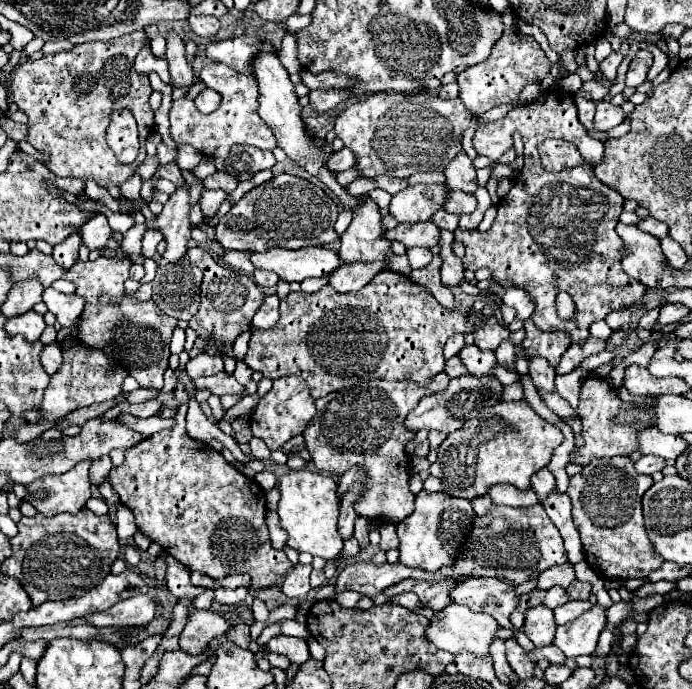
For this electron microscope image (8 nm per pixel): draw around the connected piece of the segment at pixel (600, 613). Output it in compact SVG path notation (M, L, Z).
M593 606L587 610L587 614L579 616L573 622L567 622L563 626L557 626L553 644L561 648L561 652L567 658L577 658L581 654L593 654L599 634L607 626L607 608Z

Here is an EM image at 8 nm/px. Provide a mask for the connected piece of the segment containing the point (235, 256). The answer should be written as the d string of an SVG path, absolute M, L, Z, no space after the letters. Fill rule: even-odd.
M229 250L225 252L225 256L221 258L225 266L229 266L231 270L237 270L237 272L243 272L243 274L253 274L255 272L255 266L251 264L249 260L251 254L247 252L235 252L235 250Z

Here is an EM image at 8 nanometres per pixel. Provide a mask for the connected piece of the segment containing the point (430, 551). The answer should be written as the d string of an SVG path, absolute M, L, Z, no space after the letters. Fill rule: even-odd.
M421 490L415 496L413 514L405 518L401 524L397 524L397 534L401 540L399 562L427 572L435 572L441 566L449 566L449 562L455 560L455 554L459 554L459 550L463 548L463 542L465 542L467 530L471 530L473 518L475 518L475 512L471 510L469 500L455 498L445 492L431 494L427 490Z

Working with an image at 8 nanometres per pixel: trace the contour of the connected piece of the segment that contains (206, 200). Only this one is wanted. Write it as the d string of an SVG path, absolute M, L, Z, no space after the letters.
M205 190L201 194L201 200L199 200L203 216L205 218L213 218L217 214L217 210L219 210L219 206L221 206L223 200L225 200L223 190Z

